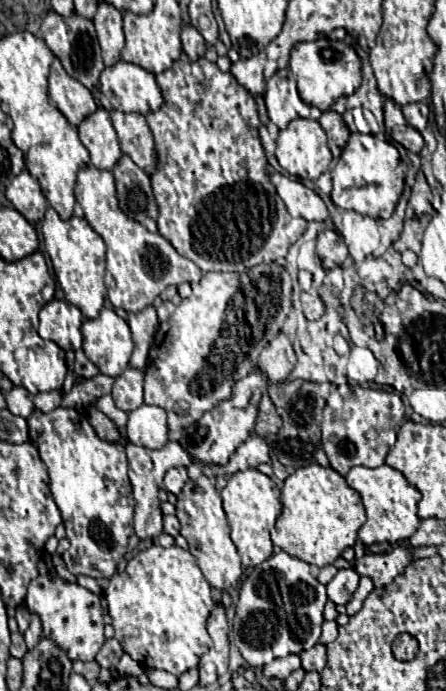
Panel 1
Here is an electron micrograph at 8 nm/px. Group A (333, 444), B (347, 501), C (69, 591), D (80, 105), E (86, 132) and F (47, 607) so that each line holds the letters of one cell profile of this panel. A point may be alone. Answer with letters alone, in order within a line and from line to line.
A
B
C F
D
E

